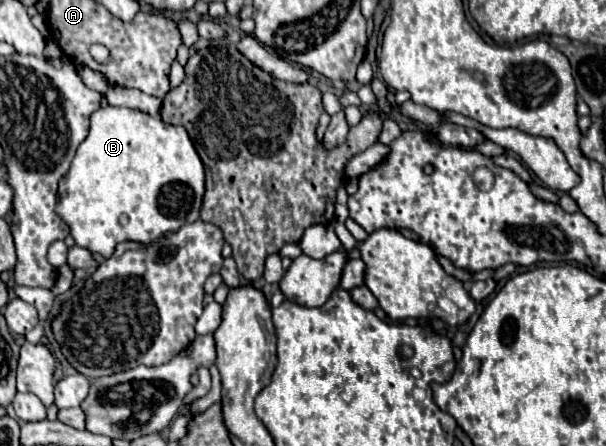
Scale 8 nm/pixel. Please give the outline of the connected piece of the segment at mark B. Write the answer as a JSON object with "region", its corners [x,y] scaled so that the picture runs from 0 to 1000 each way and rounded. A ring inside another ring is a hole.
{"region":[[[173,238],[150,256],[147,300],[127,332],[114,386],[97,408],[91,475],[107,493],[124,547],[180,578],[196,543],[223,538],[246,547],[272,520],[289,520],[302,498],[328,489],[338,430],[338,381],[302,283],[272,278],[266,265],[219,242]]]}

